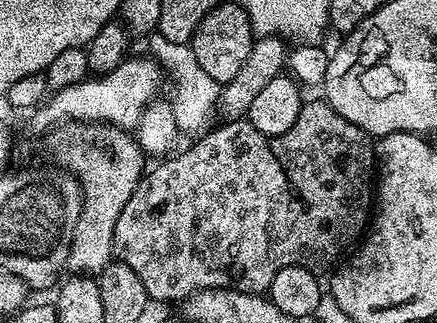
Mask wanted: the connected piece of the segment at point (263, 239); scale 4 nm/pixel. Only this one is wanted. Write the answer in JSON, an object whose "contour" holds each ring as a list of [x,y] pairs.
{"contour":[[[304,100],[301,111],[297,115],[297,123],[293,123],[289,131],[276,137],[257,131],[257,127],[253,127],[246,119],[220,124],[220,129],[212,128],[204,132],[196,140],[200,141],[196,145],[189,146],[180,157],[172,156],[164,160],[164,165],[157,166],[152,173],[150,170],[140,179],[133,195],[129,195],[129,203],[125,203],[125,207],[121,207],[121,215],[117,215],[117,227],[113,231],[113,253],[118,260],[133,267],[134,274],[137,275],[137,279],[141,279],[152,302],[179,303],[190,297],[192,293],[199,293],[203,289],[233,288],[241,293],[263,295],[270,290],[273,275],[277,275],[281,267],[296,265],[312,271],[327,268],[330,270],[336,264],[334,261],[342,255],[343,249],[350,250],[364,236],[369,225],[369,210],[373,205],[373,170],[377,165],[372,138],[361,127],[349,123],[349,119],[337,115],[337,111],[333,111],[333,107],[328,105],[326,100],[318,100]]]}

